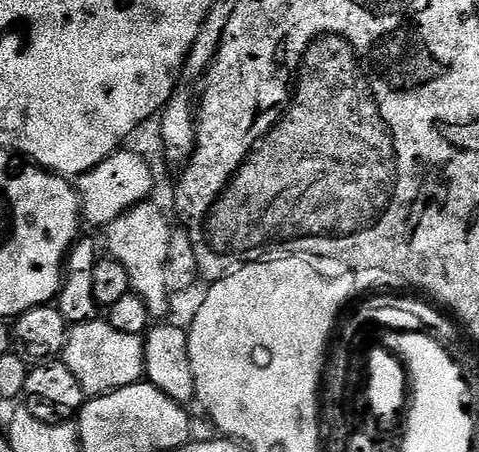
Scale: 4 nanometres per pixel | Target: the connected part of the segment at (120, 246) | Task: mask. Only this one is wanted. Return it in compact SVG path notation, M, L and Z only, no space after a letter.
M151 201L134 206L107 227L110 256L120 262L128 273L132 292L137 293L159 321L166 320L171 310L169 293L169 253L171 251L171 227L164 213Z

